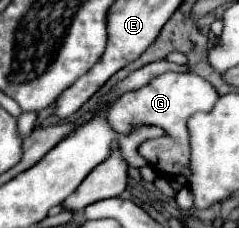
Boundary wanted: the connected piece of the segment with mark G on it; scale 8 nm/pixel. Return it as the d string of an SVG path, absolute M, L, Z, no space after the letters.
M163 73L155 77L149 85L129 91L123 97L119 97L111 109L109 109L109 123L113 125L115 131L125 133L129 127L145 123L145 125L159 125L167 131L167 137L151 139L141 145L141 155L143 159L153 167L153 171L167 181L175 181L175 177L191 177L191 167L189 167L189 129L187 129L187 119L193 113L207 113L213 109L215 101L219 99L215 87L195 75L195 73Z

